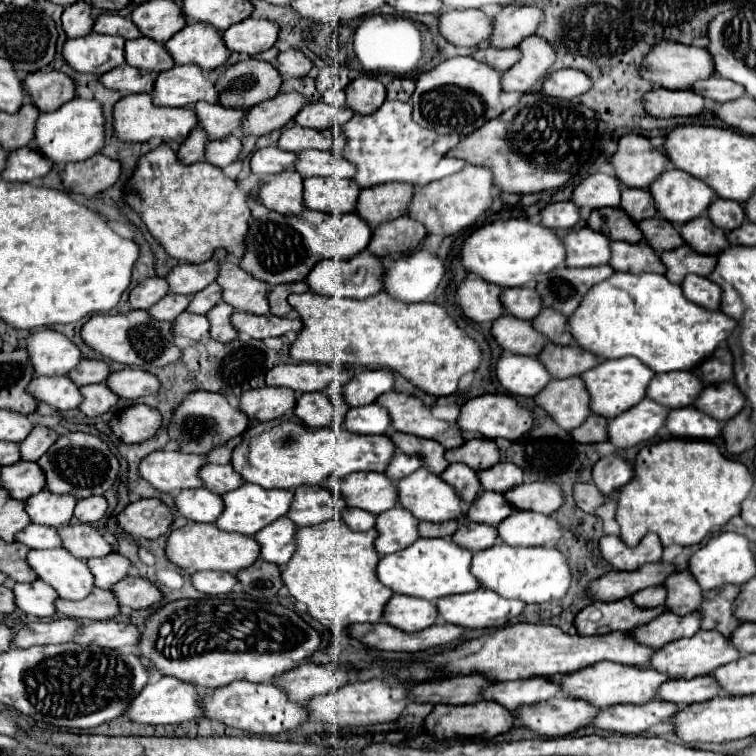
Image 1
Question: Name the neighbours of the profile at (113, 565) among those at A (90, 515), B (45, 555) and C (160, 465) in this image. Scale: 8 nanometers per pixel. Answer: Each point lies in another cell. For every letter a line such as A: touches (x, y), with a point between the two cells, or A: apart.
A: apart
B: touches (91, 573)
C: apart

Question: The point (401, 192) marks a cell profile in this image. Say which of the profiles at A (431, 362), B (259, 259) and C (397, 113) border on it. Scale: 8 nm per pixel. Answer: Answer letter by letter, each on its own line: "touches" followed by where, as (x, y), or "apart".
A: apart
B: touches (364, 219)
C: touches (389, 181)

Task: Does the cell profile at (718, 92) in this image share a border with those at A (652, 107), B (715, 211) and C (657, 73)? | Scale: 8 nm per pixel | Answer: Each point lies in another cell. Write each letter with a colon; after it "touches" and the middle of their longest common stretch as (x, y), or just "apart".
A: touches (697, 93)
B: apart
C: touches (701, 79)

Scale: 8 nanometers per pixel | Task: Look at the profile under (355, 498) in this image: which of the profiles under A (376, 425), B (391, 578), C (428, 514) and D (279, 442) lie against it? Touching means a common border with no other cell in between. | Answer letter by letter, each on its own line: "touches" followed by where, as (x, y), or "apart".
A: apart
B: apart
C: touches (397, 494)
D: touches (352, 473)

